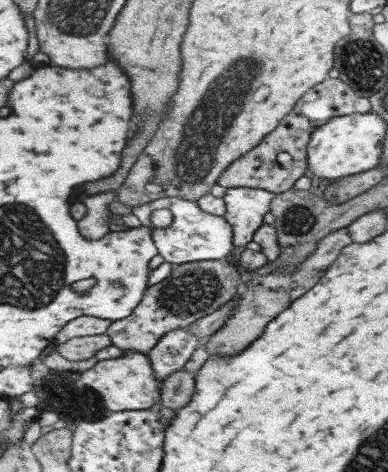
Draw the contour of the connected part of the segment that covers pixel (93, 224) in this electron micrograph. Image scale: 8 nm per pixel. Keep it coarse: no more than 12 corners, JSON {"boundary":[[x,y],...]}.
{"boundary":[[117,192],[101,193],[85,200],[88,209],[78,221],[89,240],[110,234],[116,217],[109,205]]}

